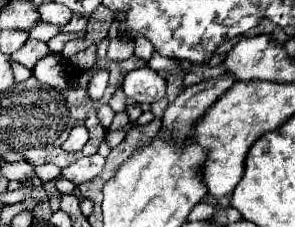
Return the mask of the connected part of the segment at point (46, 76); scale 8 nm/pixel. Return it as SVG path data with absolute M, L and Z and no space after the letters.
M49 54L47 58L41 58L37 62L37 66L33 68L33 74L39 82L43 84L59 84L61 90L65 92L67 86L69 86L69 78L67 78L67 72L63 72L65 64L61 60L59 54Z

